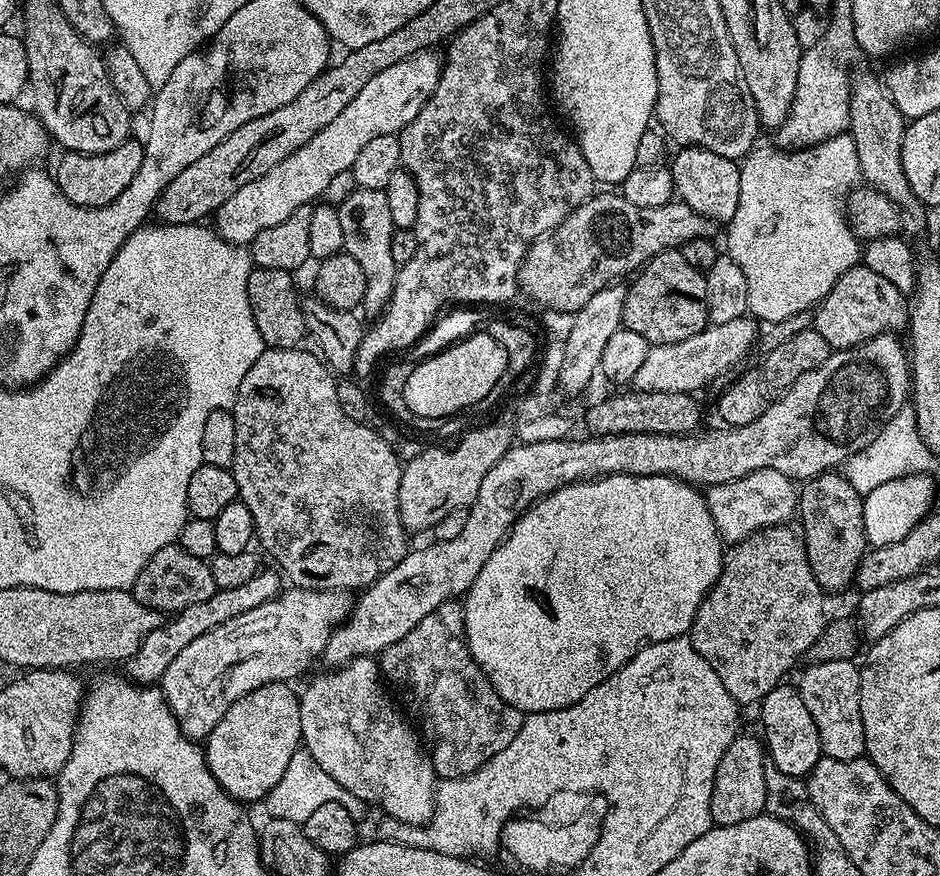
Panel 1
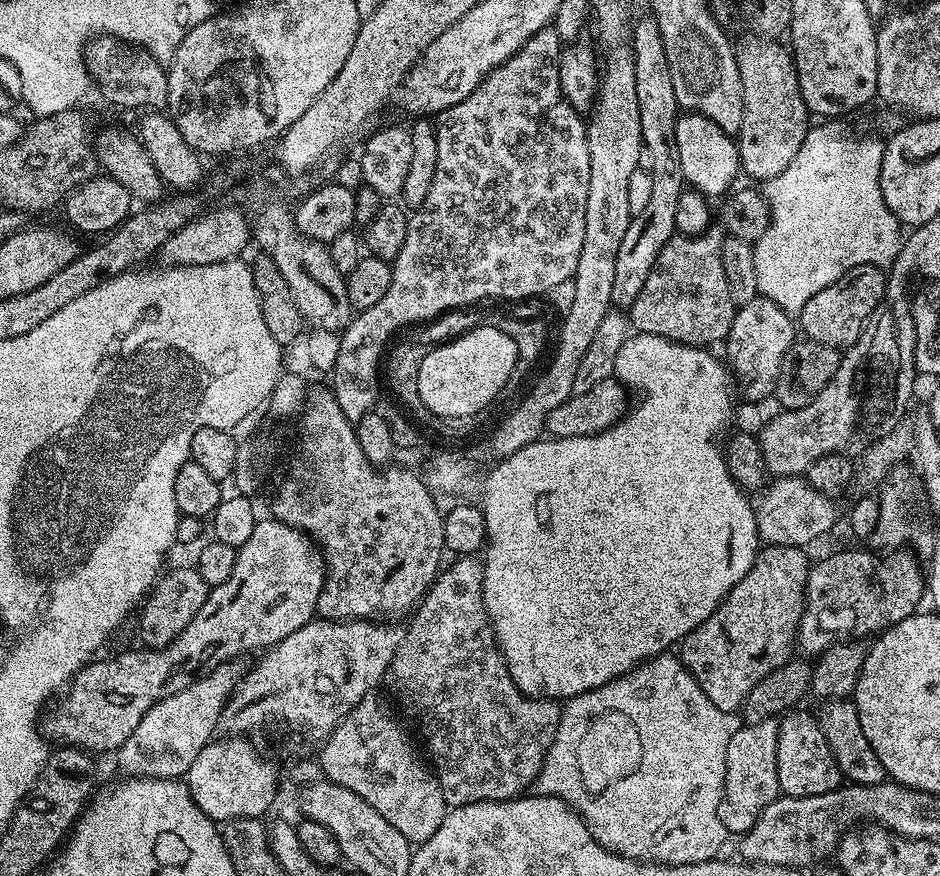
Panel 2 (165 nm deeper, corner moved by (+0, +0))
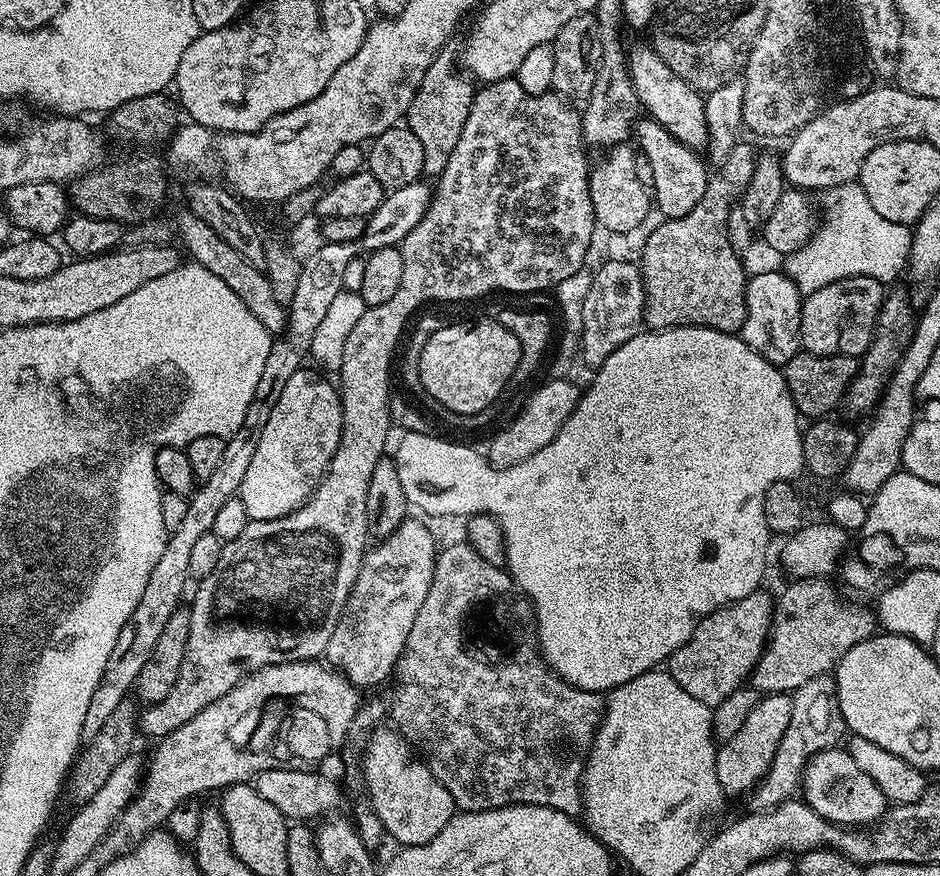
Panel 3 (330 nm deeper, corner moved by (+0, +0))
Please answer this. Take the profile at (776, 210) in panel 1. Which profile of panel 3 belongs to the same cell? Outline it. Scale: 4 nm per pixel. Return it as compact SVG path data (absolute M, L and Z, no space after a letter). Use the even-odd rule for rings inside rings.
M852 181L846 184L839 184L839 186L834 188L827 189L821 196L822 202L820 201L821 211L826 214L826 222L824 221L817 227L815 234L808 240L807 244L804 244L803 247L799 248L798 251L792 252L791 255L785 257L784 260L784 271L787 275L794 281L795 285L798 286L801 295L808 295L810 293L816 293L818 290L823 288L823 286L828 286L834 281L840 281L844 277L848 276L868 276L872 277L875 280L883 284L890 284L900 272L903 273L903 270L907 267L909 251L912 248L912 233L911 227L909 225L900 224L896 222L890 222L889 219L883 218L882 214L874 209L874 206L870 205L870 200L866 197L865 191L862 190L858 182Z

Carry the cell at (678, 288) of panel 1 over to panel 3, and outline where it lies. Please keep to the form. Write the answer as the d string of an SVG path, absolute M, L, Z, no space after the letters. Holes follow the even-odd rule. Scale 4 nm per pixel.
M738 142L734 146L734 150L730 152L730 158L726 158L726 162L719 165L720 172L711 177L706 186L706 194L702 194L702 199L698 201L698 206L694 206L694 210L690 210L690 214L686 214L682 218L674 218L673 220L661 219L660 225L649 234L644 240L644 253L638 257L640 265L640 273L644 279L644 324L649 329L659 330L662 328L713 328L719 332L739 333L744 327L744 319L746 318L746 286L748 285L748 276L744 272L744 264L740 261L741 253L732 246L732 237L728 235L728 219L730 218L730 210L743 196L746 186L750 186L750 178L754 175L756 162L758 159L758 151L752 144L744 144Z

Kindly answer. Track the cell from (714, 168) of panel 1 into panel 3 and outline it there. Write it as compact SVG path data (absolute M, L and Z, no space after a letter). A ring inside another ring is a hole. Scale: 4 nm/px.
M647 43L636 44L627 49L628 72L632 75L632 85L638 94L643 111L651 119L657 120L674 138L697 150L707 149L708 131L706 130L706 110L704 96L695 92L662 58L656 56L656 51Z

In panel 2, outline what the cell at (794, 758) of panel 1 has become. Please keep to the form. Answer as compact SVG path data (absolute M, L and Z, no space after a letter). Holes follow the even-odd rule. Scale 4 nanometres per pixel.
M791 710L778 720L778 782L786 796L821 796L841 787L840 767L820 729L819 719L808 712Z

